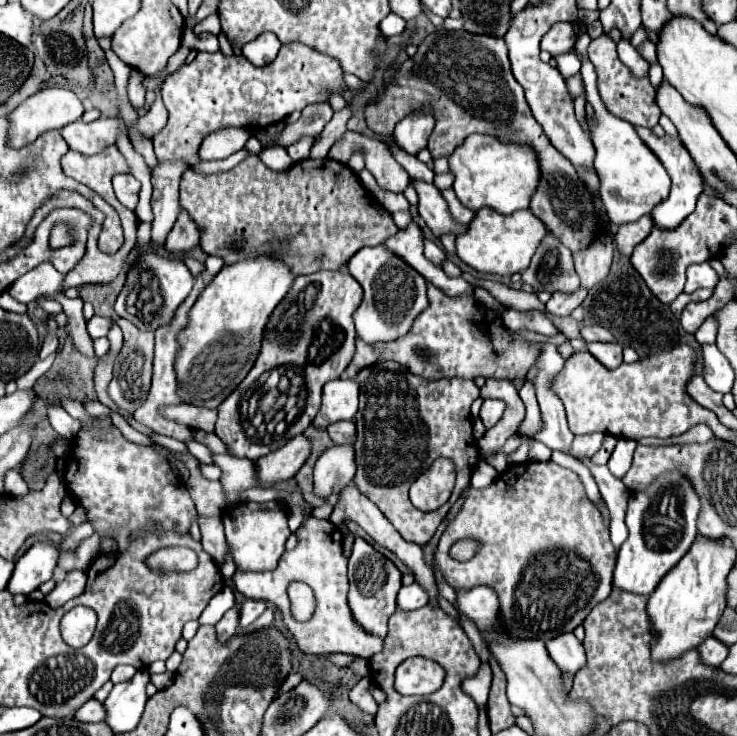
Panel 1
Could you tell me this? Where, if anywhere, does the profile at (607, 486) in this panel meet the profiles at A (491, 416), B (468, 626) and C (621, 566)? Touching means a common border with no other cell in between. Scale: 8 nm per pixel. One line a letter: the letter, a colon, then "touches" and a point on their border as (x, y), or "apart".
A: apart
B: apart
C: touches (627, 506)

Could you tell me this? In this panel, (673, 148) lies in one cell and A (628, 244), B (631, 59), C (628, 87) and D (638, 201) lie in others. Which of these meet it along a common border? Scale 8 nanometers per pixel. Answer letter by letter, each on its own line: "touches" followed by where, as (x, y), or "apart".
A: touches (652, 220)
B: apart
C: touches (643, 126)
D: touches (659, 161)

